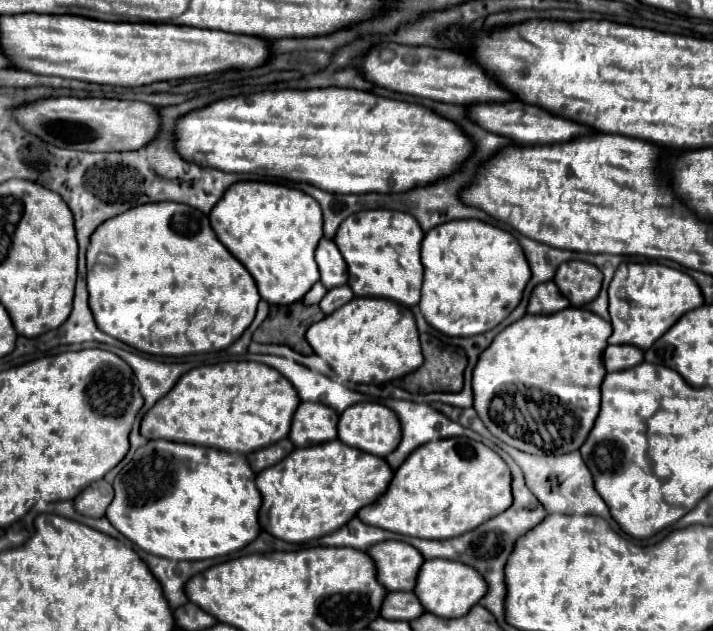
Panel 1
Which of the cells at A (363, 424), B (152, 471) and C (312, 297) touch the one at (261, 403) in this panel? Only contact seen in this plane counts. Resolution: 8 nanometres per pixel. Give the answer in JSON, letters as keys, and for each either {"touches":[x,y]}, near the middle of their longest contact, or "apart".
{"A":"apart","B":{"touches":[198,445]},"C":"apart"}

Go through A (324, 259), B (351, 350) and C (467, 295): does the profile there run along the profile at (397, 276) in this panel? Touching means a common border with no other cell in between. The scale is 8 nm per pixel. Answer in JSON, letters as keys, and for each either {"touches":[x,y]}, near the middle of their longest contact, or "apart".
{"A":{"touches":[343,259]},"B":{"touches":[385,298]},"C":{"touches":[422,268]}}

